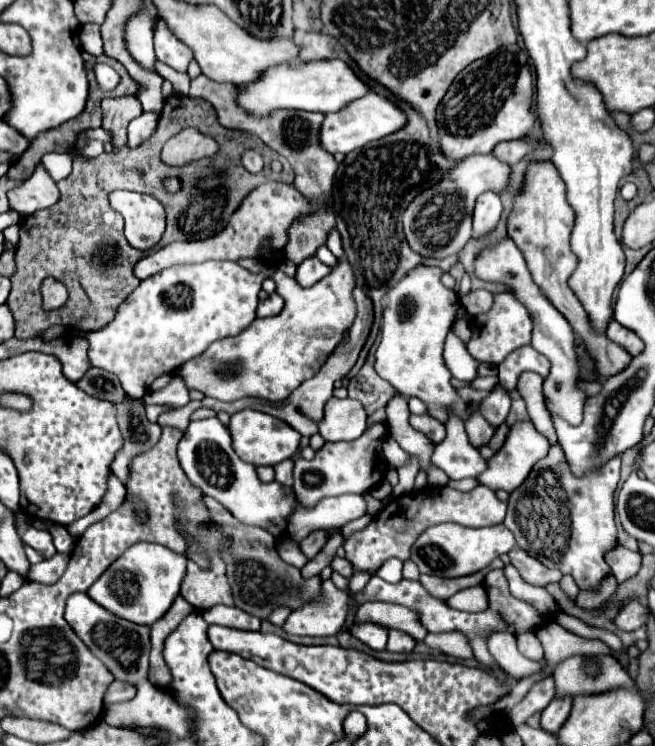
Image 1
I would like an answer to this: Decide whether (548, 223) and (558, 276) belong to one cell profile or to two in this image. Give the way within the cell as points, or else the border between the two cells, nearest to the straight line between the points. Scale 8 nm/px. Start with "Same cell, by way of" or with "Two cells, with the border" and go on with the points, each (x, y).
Same cell, by way of (553, 251)

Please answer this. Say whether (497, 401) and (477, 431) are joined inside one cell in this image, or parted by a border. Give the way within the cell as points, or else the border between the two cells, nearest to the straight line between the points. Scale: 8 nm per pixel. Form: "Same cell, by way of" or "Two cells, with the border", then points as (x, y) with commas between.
Two cells, with the border (476, 410), (478, 412), (481, 412), (482, 416), (484, 416), (484, 418), (490, 423), (490, 426), (493, 426), (495, 429)

